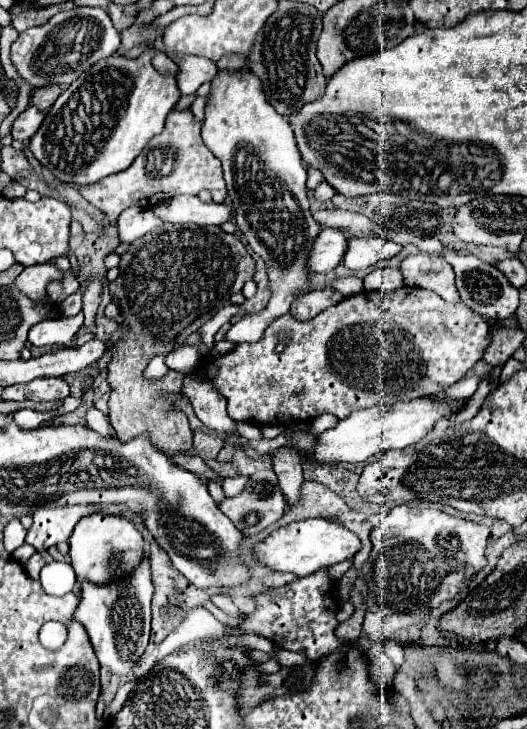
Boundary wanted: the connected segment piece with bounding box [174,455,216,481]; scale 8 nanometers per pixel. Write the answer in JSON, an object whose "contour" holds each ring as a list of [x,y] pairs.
{"contour":[[[178,455],[178,457],[174,457],[174,463],[176,465],[180,465],[180,467],[184,467],[186,471],[192,471],[194,475],[198,475],[198,477],[204,477],[204,479],[214,479],[216,477],[216,471],[214,469],[210,469],[200,457],[190,457],[190,455]]]}

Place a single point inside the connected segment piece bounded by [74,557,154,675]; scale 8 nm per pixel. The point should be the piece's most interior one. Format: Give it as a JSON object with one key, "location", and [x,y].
{"location":[117,619]}

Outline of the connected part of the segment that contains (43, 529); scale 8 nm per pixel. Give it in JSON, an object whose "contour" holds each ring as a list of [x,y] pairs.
{"contour":[[[96,503],[96,505],[64,505],[64,507],[42,507],[34,511],[34,523],[28,529],[26,543],[36,547],[36,551],[48,549],[52,545],[58,545],[62,541],[68,541],[76,523],[92,513],[104,513],[104,515],[116,515],[130,519],[134,525],[142,527],[144,517],[136,513],[134,509],[118,503]]]}

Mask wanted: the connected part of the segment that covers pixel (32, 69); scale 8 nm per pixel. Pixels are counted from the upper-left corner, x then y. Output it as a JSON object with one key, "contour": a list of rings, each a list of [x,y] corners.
{"contour":[[[74,7],[60,11],[44,25],[22,31],[10,47],[10,59],[18,71],[18,77],[24,79],[30,89],[48,85],[60,85],[66,89],[74,79],[78,79],[80,73],[88,71],[96,61],[118,53],[118,49],[120,35],[106,11],[96,7]]]}

